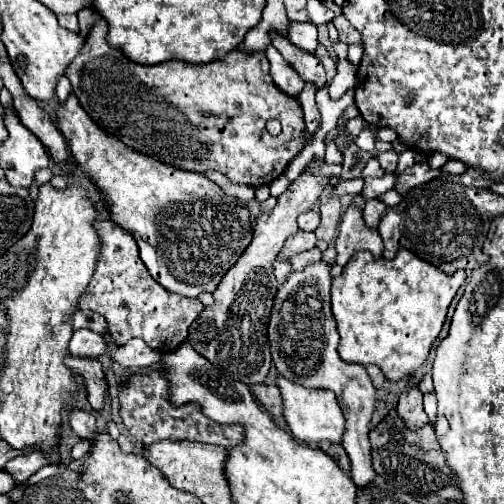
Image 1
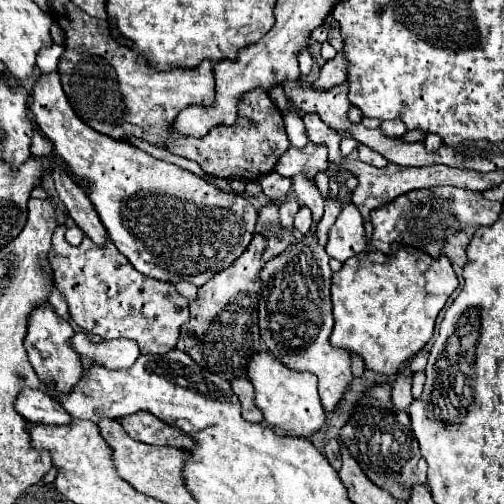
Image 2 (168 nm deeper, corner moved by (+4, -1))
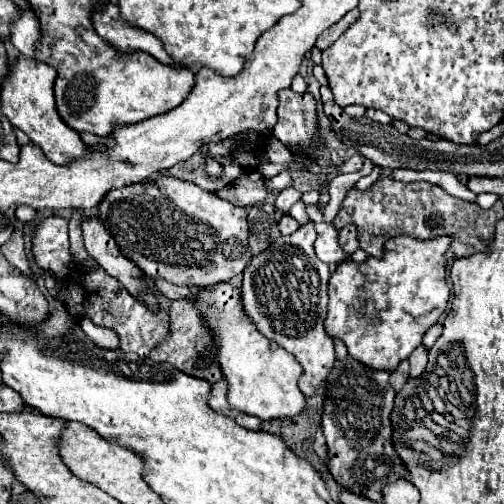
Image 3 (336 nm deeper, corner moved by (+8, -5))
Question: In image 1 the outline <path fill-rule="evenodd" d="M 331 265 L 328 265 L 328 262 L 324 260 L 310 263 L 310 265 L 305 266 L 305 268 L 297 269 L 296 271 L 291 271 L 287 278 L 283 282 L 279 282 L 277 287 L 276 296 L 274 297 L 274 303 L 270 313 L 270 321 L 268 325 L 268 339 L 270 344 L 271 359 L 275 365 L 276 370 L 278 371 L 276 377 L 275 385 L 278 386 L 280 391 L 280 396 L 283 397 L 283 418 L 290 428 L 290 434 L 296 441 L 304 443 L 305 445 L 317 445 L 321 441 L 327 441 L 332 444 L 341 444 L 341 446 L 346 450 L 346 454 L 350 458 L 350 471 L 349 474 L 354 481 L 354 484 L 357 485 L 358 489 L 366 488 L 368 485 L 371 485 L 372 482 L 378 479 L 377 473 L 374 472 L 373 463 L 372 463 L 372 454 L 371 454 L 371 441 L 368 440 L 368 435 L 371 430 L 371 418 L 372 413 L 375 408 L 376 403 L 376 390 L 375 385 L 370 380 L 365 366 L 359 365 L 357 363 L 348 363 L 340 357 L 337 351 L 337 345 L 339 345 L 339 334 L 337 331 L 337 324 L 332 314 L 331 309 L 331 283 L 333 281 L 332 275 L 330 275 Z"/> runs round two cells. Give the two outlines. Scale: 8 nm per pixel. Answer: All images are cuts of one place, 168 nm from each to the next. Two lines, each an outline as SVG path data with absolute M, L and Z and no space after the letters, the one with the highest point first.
M317 261L291 271L283 282L279 282L270 313L268 339L278 374L299 385L334 392L346 420L341 446L350 458L349 474L357 488L363 489L378 479L368 440L377 388L364 365L348 363L338 354L339 334L331 309L333 279L330 268L328 262Z
M280 374L276 377L275 385L278 386L280 396L283 397L283 418L296 441L308 446L317 445L321 441L341 444L346 420L333 391L299 385Z

